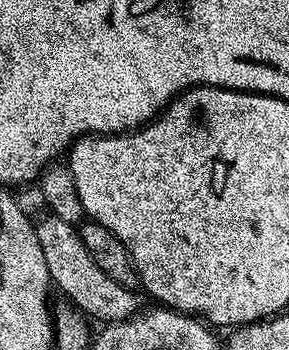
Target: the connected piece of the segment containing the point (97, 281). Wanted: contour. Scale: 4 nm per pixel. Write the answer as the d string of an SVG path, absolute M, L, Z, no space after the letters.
M44 214L35 221L38 246L42 246L42 254L46 257L46 270L50 270L52 284L64 296L69 296L71 303L79 308L85 316L93 321L111 322L125 320L138 311L142 303L136 297L137 293L126 286L118 286L110 274L105 274L98 267L98 262L90 258L90 250L82 246L77 225L62 222L62 218Z

